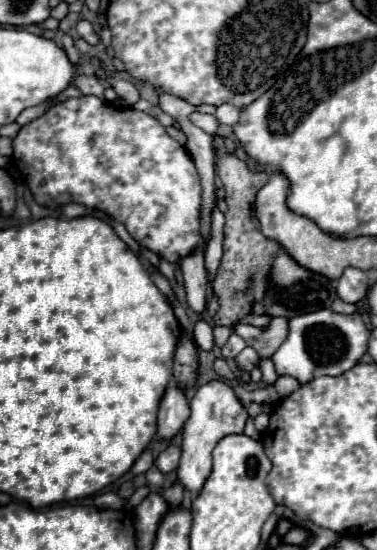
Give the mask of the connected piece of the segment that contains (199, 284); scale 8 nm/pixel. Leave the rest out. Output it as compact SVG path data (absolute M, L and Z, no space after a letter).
M198 249L196 253L184 257L180 261L180 269L184 275L188 307L200 315L206 311L206 289L208 289L208 279L204 269L204 249Z

